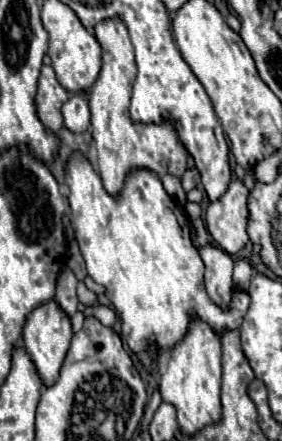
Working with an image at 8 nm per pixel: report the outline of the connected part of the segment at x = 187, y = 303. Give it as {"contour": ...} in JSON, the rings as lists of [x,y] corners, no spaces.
{"contour":[[[73,151],[65,165],[65,183],[69,187],[69,205],[71,205],[71,223],[75,231],[75,239],[79,243],[81,255],[87,265],[87,275],[105,287],[105,295],[111,297],[119,319],[121,319],[121,335],[125,337],[131,351],[141,353],[149,339],[157,339],[161,349],[171,349],[179,343],[189,327],[191,317],[199,317],[209,323],[215,333],[223,333],[227,329],[237,329],[243,321],[243,315],[249,307],[249,295],[241,289],[233,291],[233,301],[227,309],[217,307],[203,285],[203,261],[199,251],[191,243],[189,235],[189,219],[179,203],[167,195],[161,185],[161,179],[151,169],[131,169],[125,177],[123,189],[117,195],[109,195],[101,183],[99,173],[91,167],[89,159]]]}

